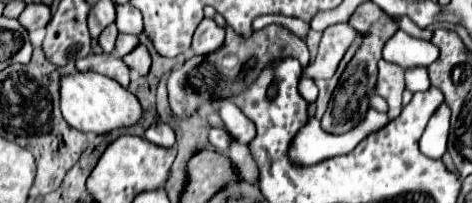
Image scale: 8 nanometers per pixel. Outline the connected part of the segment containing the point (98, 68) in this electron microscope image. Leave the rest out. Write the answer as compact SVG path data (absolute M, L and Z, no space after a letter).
M90 54L90 56L86 56L86 60L78 60L76 68L80 72L104 74L104 76L120 82L124 88L128 88L128 84L130 84L130 68L114 54Z

